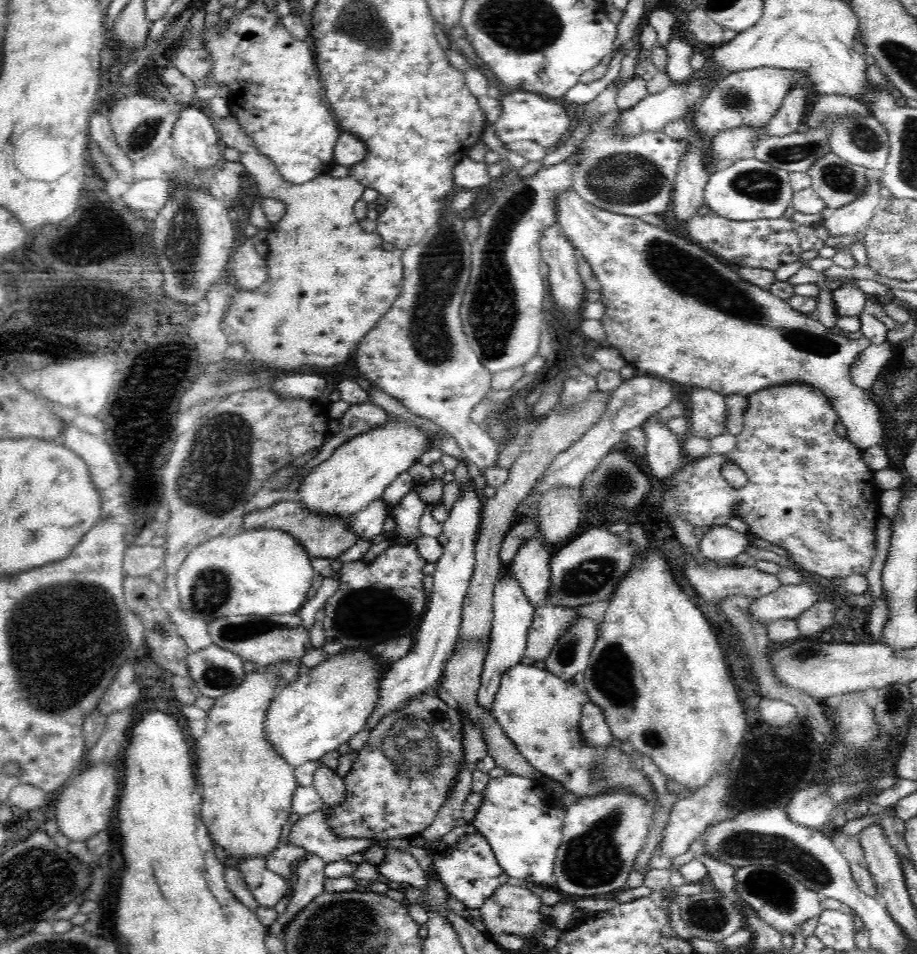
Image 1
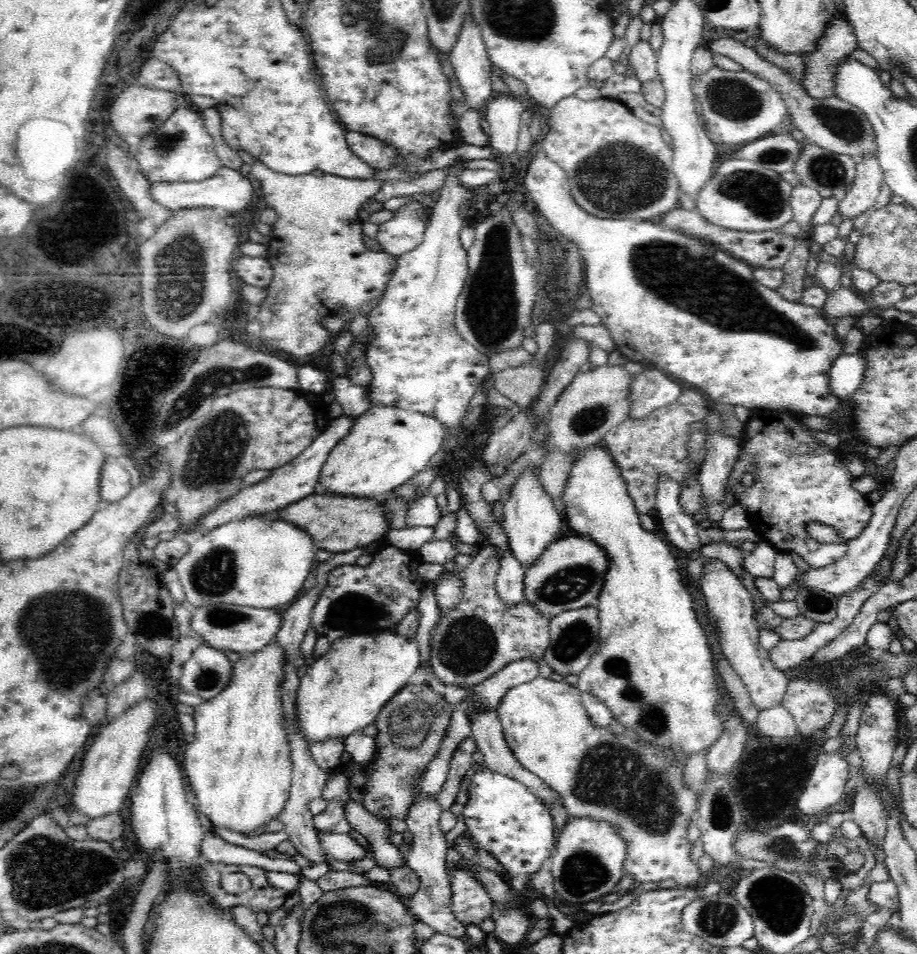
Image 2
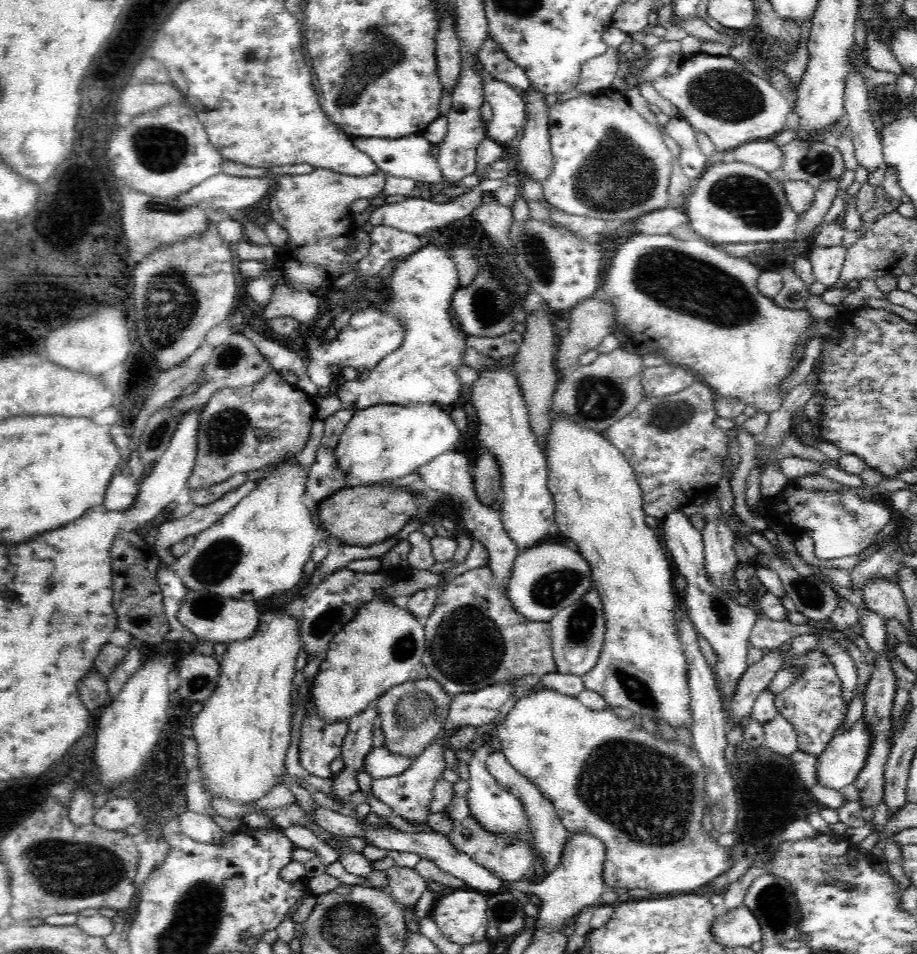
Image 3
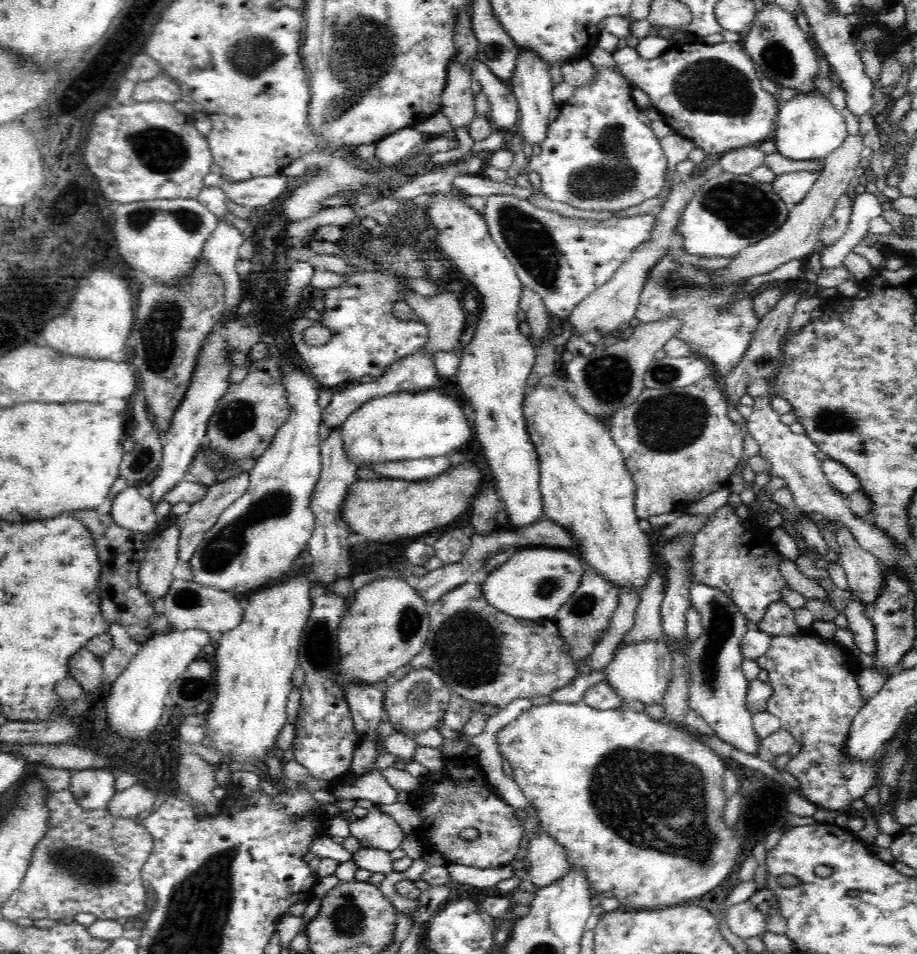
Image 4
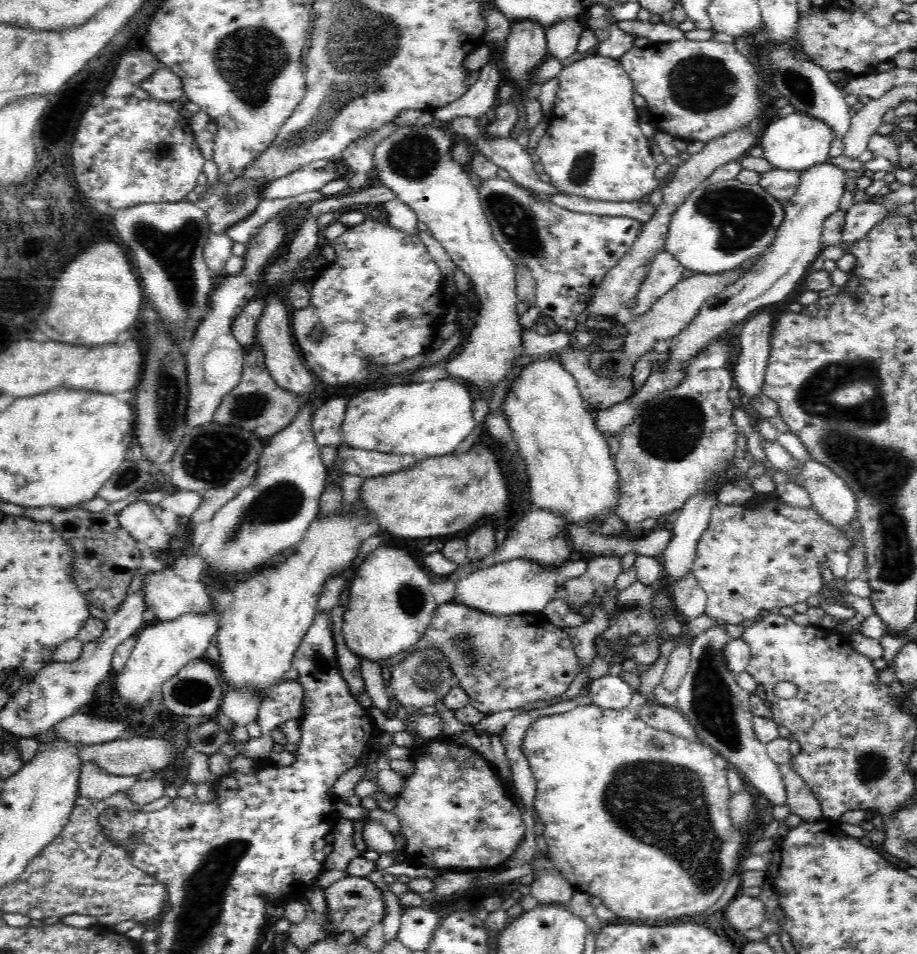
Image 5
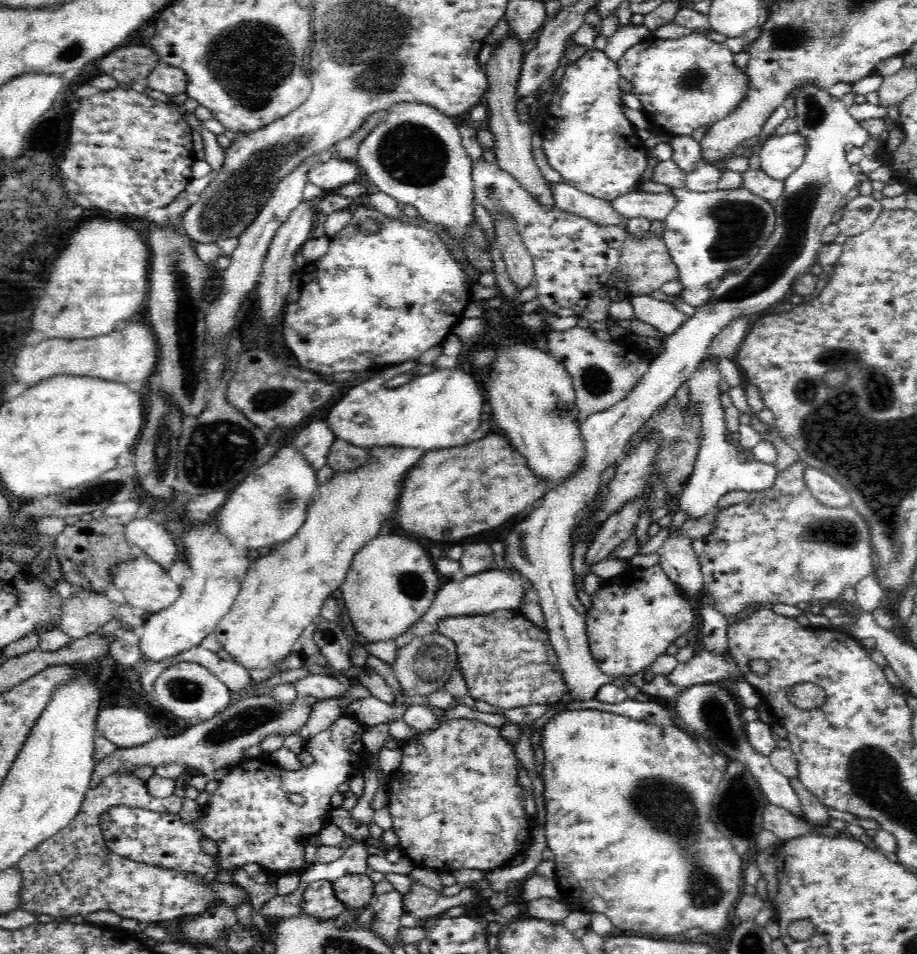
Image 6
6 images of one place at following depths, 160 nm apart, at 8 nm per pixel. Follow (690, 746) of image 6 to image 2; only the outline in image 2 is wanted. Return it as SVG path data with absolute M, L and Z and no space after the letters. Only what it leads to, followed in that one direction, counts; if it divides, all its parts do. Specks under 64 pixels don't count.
M542 676L507 690L496 711L503 726L504 738L518 758L518 764L536 774L559 794L569 818L588 817L618 825L618 831L628 845L624 860L625 874L634 876L635 886L673 880L678 887L694 888L702 873L690 858L693 844L688 841L686 833L697 810L697 793L696 787L684 785L684 765L662 748L649 744L644 747L646 743L624 733L615 735L610 728L592 726L581 698L580 690L568 683L567 679L556 682Z

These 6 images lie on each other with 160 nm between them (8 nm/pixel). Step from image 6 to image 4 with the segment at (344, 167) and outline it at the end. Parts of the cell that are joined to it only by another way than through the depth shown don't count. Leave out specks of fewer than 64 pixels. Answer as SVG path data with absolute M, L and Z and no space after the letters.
M208 173L202 180L206 189L222 189L234 204L253 209L287 194L290 178L282 175L257 176L242 182L224 179L224 175Z

